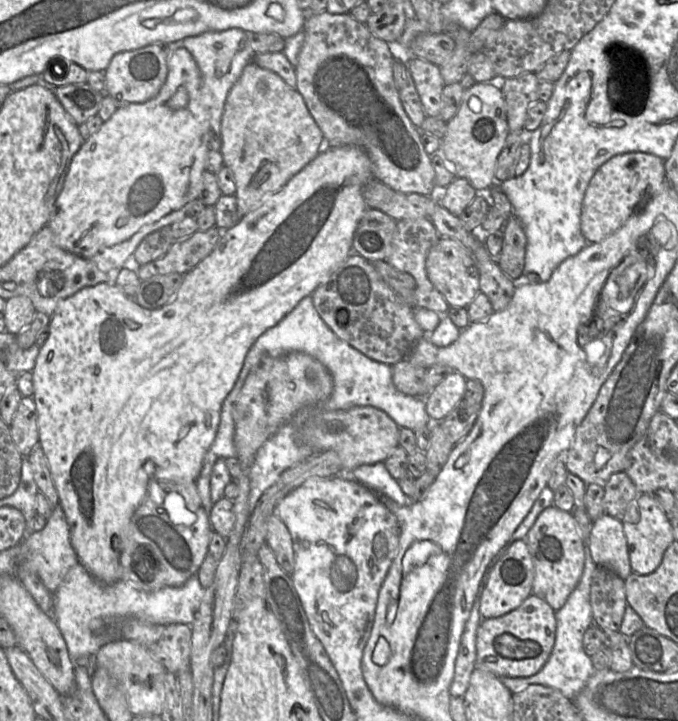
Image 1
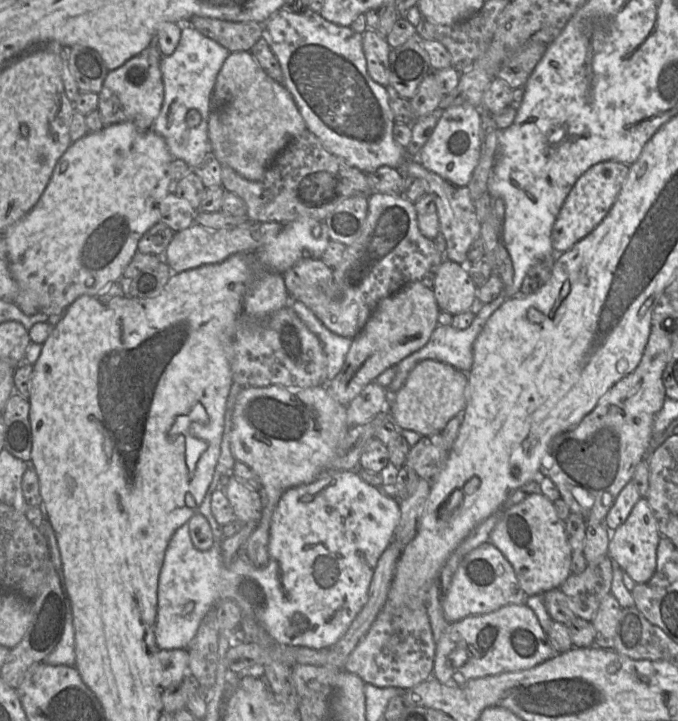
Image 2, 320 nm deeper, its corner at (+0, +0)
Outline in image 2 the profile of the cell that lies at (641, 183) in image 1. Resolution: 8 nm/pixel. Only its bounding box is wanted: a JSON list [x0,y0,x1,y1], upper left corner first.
[551,161,630,253]

